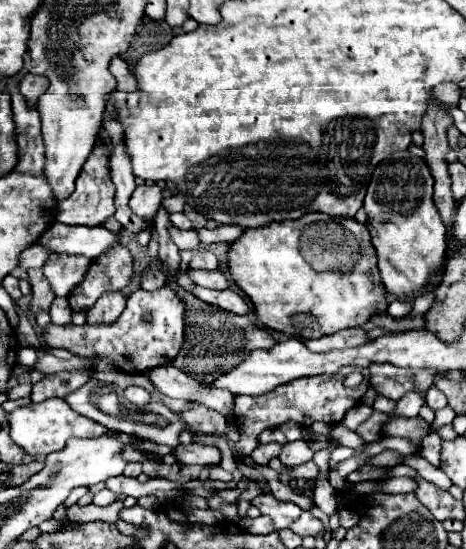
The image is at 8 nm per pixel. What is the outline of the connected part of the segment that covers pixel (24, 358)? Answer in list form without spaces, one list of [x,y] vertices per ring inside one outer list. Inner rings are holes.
[[[22,346],[19,347],[21,348],[17,350],[16,362],[22,362],[20,363],[21,365],[30,367],[33,364],[33,362],[37,360],[35,351],[27,347],[22,347]]]

